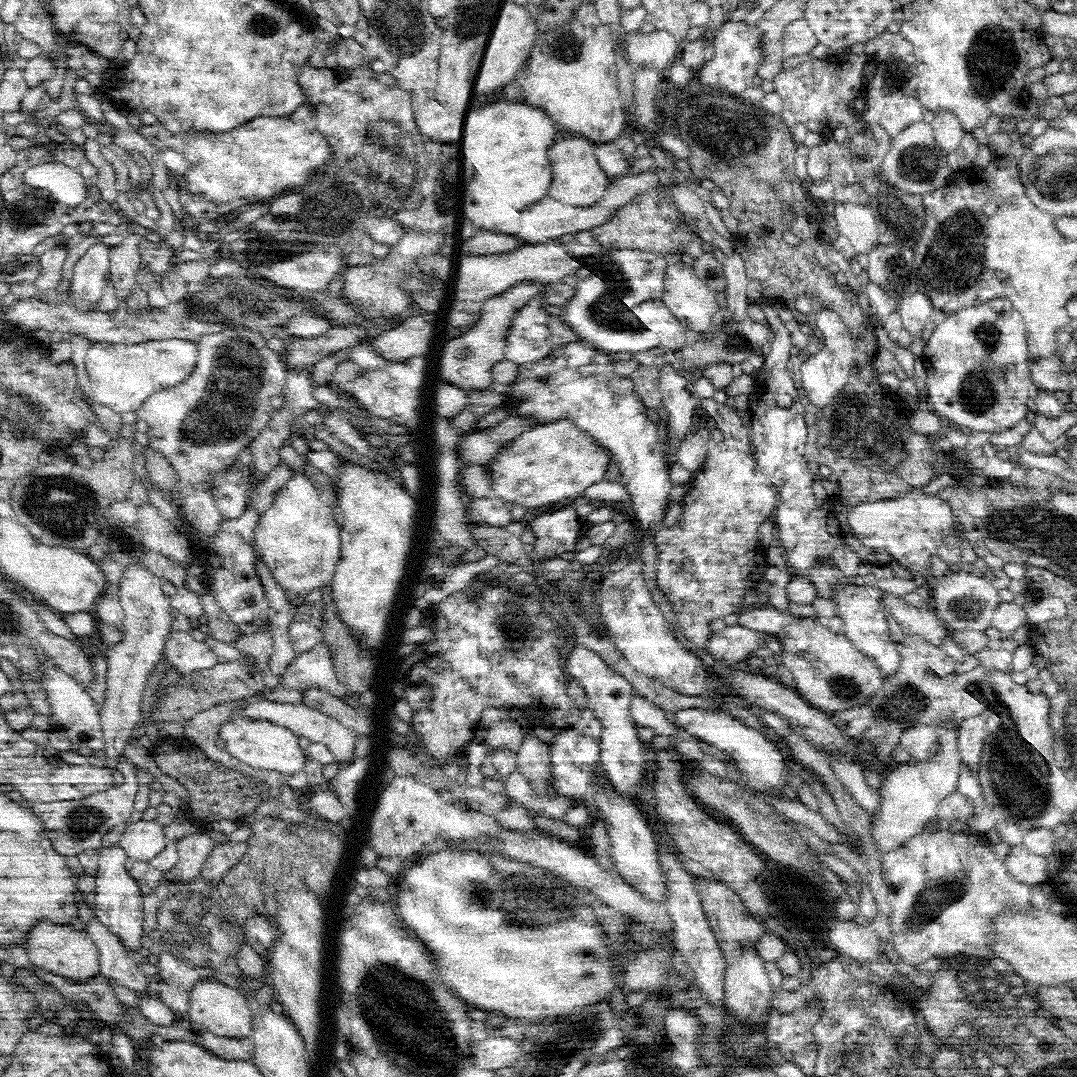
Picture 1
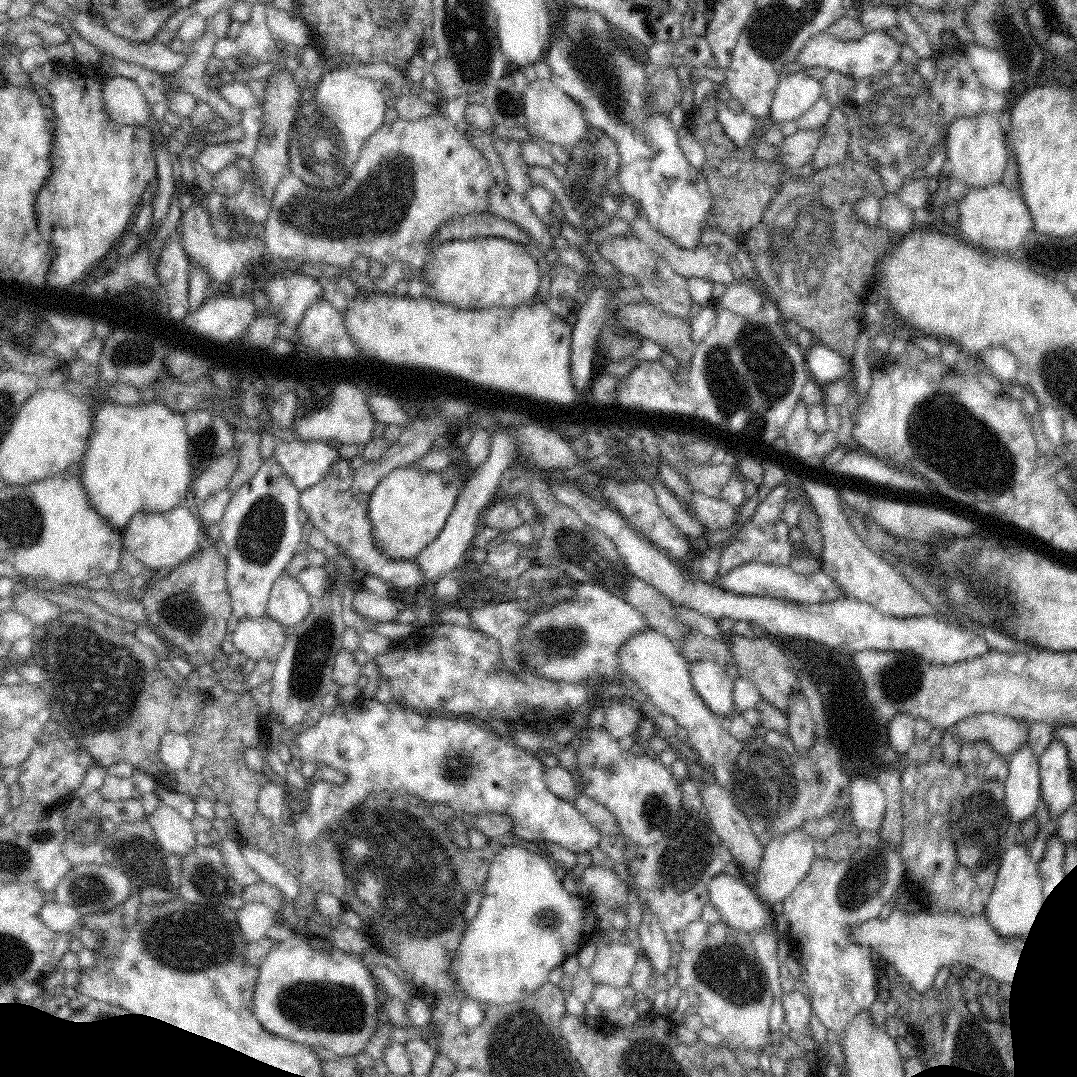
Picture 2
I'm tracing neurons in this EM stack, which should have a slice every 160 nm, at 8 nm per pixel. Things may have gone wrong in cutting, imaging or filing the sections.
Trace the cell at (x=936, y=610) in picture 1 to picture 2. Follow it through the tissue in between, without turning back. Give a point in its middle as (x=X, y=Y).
(x=613, y=964)

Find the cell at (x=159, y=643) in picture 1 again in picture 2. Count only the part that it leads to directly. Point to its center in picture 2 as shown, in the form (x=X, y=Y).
(x=548, y=111)

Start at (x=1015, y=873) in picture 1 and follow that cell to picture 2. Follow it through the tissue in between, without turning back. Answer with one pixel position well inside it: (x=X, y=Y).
(x=798, y=1012)

